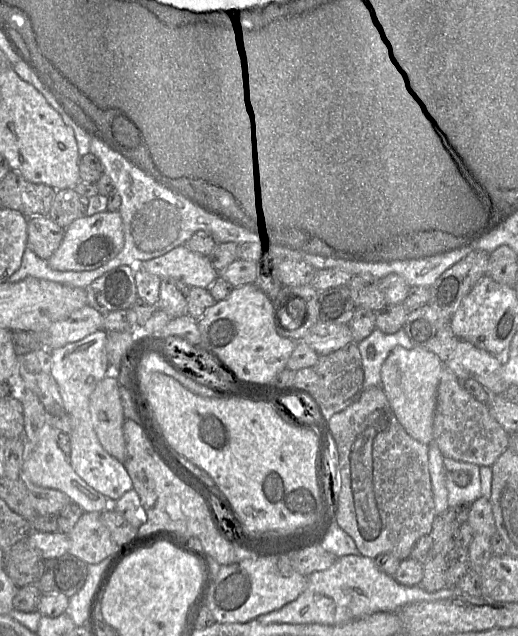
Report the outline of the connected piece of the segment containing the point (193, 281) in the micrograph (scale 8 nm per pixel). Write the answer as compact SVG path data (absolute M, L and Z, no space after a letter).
M184 244L138 266L160 279L175 279L188 287L209 289L218 277L207 256L191 251Z

